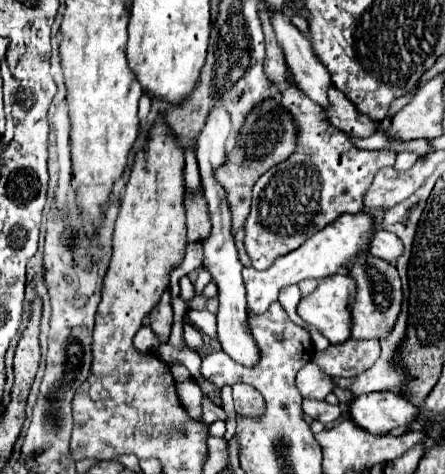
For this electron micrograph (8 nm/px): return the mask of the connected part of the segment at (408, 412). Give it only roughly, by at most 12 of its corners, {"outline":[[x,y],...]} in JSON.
{"outline":[[390,390],[362,394],[352,420],[376,436],[408,428],[418,406]]}

